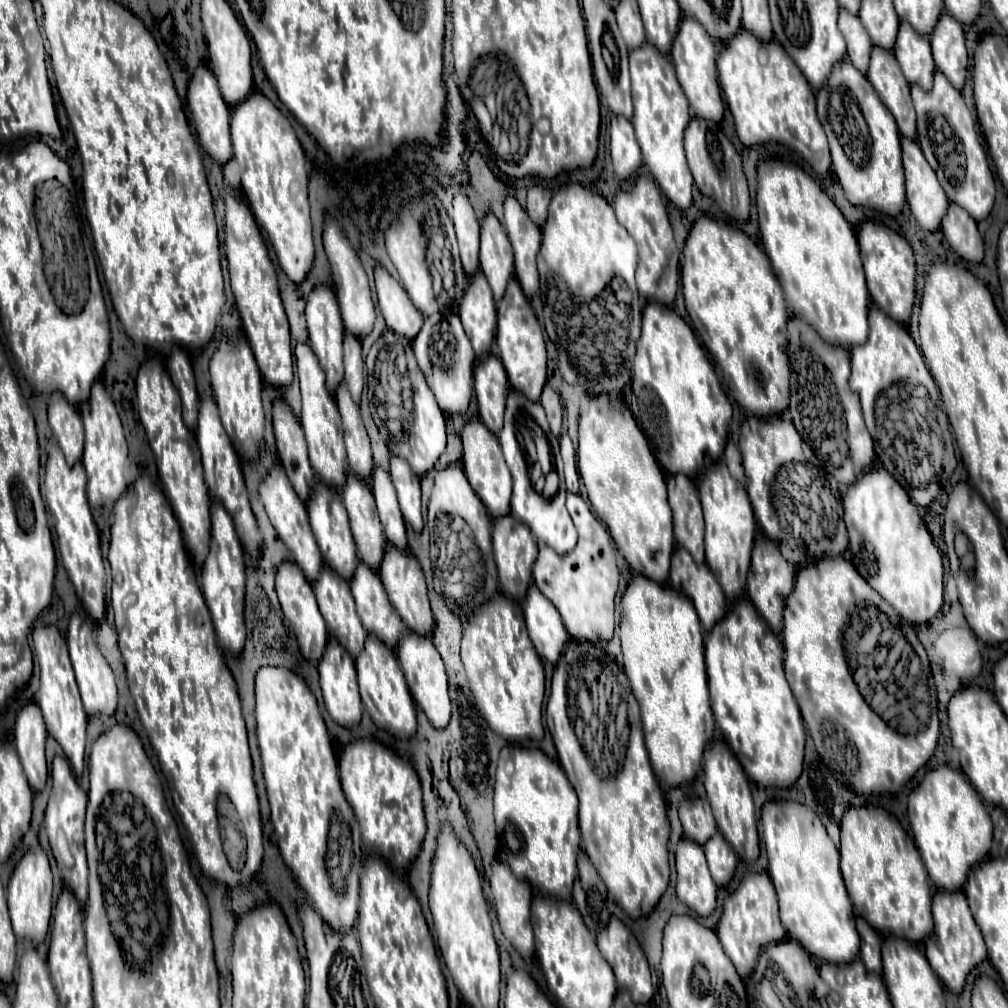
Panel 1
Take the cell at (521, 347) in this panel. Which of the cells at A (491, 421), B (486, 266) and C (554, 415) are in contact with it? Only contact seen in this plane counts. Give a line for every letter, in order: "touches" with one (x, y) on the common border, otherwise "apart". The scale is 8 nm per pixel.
A: touches (503, 370)
B: touches (505, 291)
C: touches (541, 392)

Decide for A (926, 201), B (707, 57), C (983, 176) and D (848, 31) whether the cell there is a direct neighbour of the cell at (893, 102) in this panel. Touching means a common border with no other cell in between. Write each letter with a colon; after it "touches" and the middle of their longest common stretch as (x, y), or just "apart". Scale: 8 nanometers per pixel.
A: touches (908, 139)
B: apart
C: touches (914, 112)
D: touches (869, 60)

